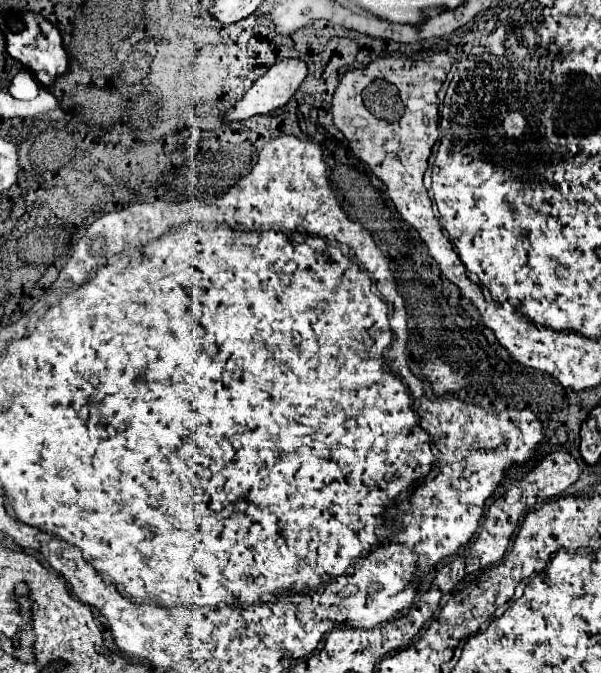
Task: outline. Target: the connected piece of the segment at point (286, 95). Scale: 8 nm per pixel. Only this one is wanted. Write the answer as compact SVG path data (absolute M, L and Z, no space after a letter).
M284 59L284 61L278 61L274 63L250 89L248 93L242 97L242 101L236 103L234 109L230 109L222 119L224 121L240 121L240 119L248 119L252 115L264 115L264 113L270 113L278 107L284 107L290 97L296 93L296 89L300 87L300 83L304 81L304 77L308 75L308 67L304 61L300 59Z

